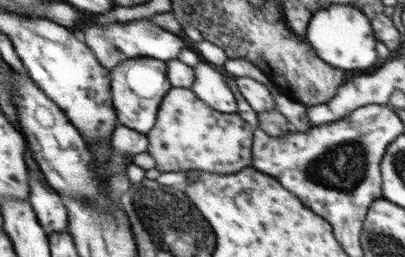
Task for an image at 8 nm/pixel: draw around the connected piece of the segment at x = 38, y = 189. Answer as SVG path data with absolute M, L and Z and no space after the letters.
M29 171L28 189L30 189L28 200L47 235L67 231L68 210L63 204L62 197L48 184L48 181L40 182L40 178Z

